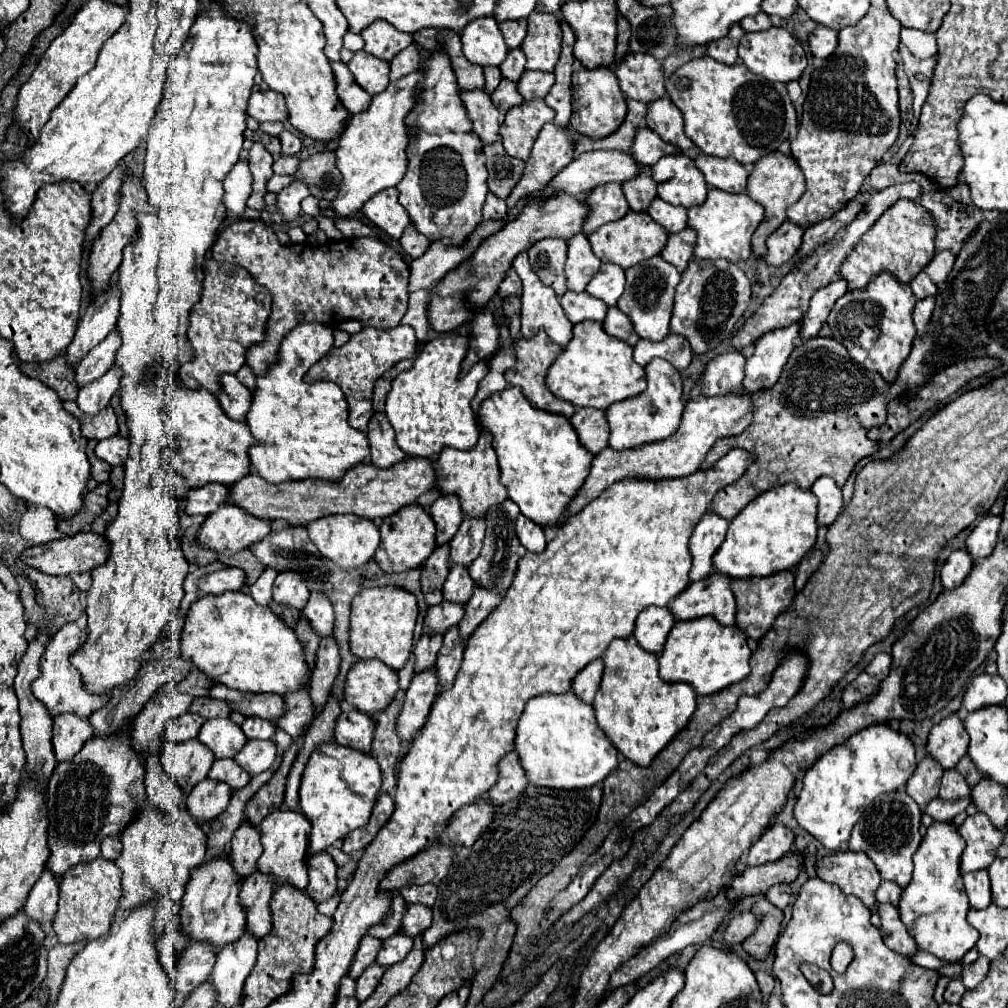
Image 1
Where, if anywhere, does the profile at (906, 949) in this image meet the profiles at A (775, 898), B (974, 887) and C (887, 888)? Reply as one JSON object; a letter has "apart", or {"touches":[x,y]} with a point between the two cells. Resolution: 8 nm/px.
{"A":"apart","B":"apart","C":{"touches":[888,902]}}

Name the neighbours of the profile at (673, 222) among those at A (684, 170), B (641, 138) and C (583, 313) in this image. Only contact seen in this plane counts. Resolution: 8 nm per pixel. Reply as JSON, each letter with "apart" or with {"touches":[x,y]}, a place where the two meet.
{"A":{"touches":[671,203]},"B":"apart","C":"apart"}

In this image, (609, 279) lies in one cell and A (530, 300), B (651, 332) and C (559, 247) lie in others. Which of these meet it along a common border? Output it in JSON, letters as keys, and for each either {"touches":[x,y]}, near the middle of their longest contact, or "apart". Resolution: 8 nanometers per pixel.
{"A":"apart","B":{"touches":[624,287]},"C":"apart"}

